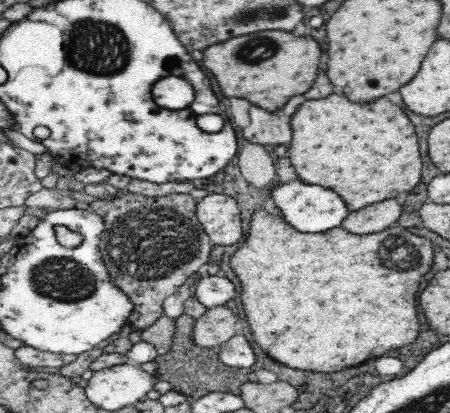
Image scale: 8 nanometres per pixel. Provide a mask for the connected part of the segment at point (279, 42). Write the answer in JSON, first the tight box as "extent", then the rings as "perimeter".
{"extent":[203,30,321,112],"perimeter":[[[281,30],[233,37],[203,51],[203,65],[215,75],[223,95],[228,98],[245,97],[252,105],[271,112],[281,109],[289,97],[303,95],[311,89],[317,77],[319,59],[321,49],[317,41]]]}

